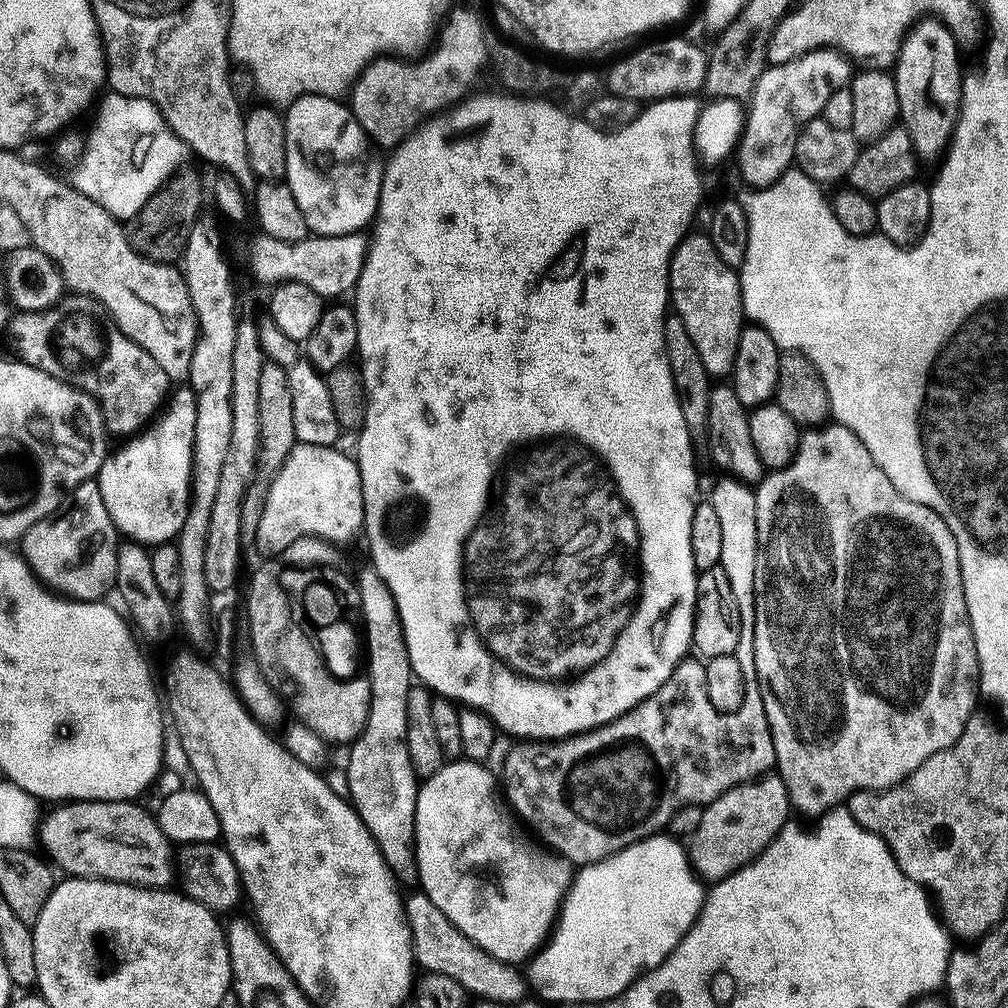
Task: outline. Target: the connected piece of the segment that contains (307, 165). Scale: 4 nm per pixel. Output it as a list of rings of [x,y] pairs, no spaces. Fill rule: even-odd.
[[[300,96],[287,105],[283,113],[286,130],[284,176],[298,202],[298,210],[302,210],[306,218],[309,233],[318,236],[341,236],[367,229],[380,206],[384,164],[372,153],[374,145],[356,120],[351,107],[347,103],[340,103],[344,102],[330,96]]]

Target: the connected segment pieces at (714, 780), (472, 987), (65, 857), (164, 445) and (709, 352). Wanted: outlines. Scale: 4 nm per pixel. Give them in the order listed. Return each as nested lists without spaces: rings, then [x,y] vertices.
[[[692,659],[682,660],[659,692],[627,716],[561,742],[548,745],[520,742],[517,748],[509,750],[504,760],[504,780],[502,776],[507,803],[551,851],[576,866],[596,864],[667,829],[670,818],[682,805],[707,806],[726,790],[765,775],[775,765],[772,731],[760,697],[759,682],[752,684],[752,688],[744,688],[748,698],[744,712],[719,712],[714,710],[710,694],[706,694],[704,664]]]
[[[416,890],[402,905],[415,963],[419,967],[421,964],[425,973],[444,974],[460,983],[465,993],[481,996],[484,1000],[493,1000],[496,1004],[514,1006],[519,1000],[525,999],[526,980],[521,969],[519,972],[516,969],[519,967],[483,952],[473,940],[466,938],[452,925],[450,918],[446,918],[446,914],[442,914],[442,910],[438,910],[438,906],[434,906],[434,902],[430,902],[423,891]]]
[[[73,800],[65,803],[63,806],[56,806],[48,817],[41,819],[38,824],[38,844],[44,847],[43,855],[57,869],[64,871],[63,875],[68,878],[75,878],[78,880],[109,880],[110,882],[118,882],[119,884],[137,884],[140,888],[162,888],[167,889],[168,884],[174,880],[174,845],[168,839],[168,835],[160,829],[160,823],[156,821],[155,815],[140,805],[140,802],[133,802],[130,800]]]
[[[180,386],[177,388],[180,389],[178,389],[177,392],[175,389],[170,396],[170,403],[172,402],[172,405],[169,406],[168,404],[167,407],[163,409],[162,415],[164,414],[164,417],[162,417],[156,425],[153,423],[151,426],[145,427],[139,434],[133,435],[131,439],[125,443],[129,443],[125,448],[120,448],[117,452],[115,449],[115,451],[111,453],[110,458],[105,459],[98,473],[98,483],[102,490],[102,502],[106,502],[106,510],[114,522],[117,533],[119,533],[121,537],[129,538],[131,541],[145,546],[155,546],[175,541],[180,535],[182,522],[186,522],[186,514],[188,513],[188,502],[192,486],[192,447],[194,446],[194,426],[196,425],[196,394],[192,391],[191,387],[188,386]]]
[[[690,232],[672,254],[668,285],[673,309],[684,321],[709,377],[727,377],[732,371],[738,338],[746,320],[739,273],[722,262],[707,233]]]

